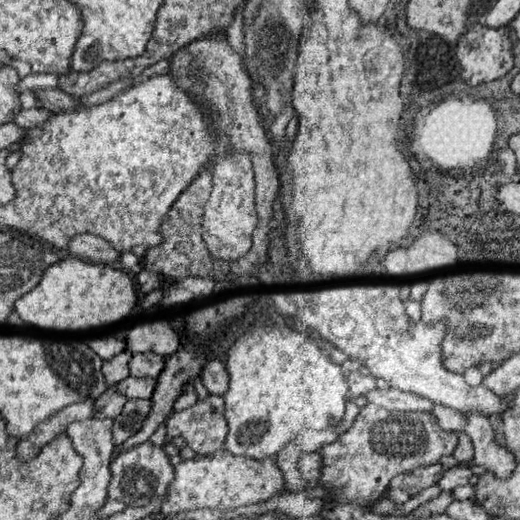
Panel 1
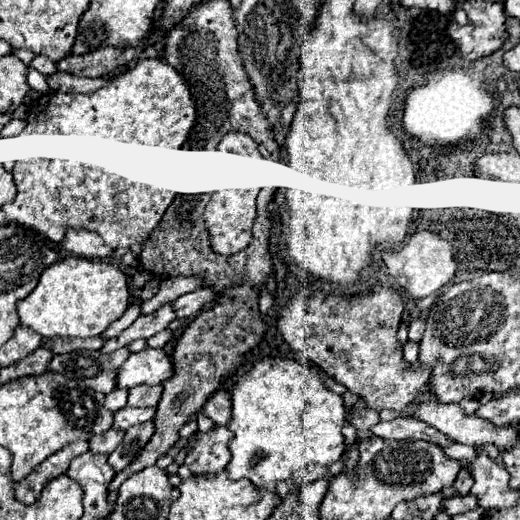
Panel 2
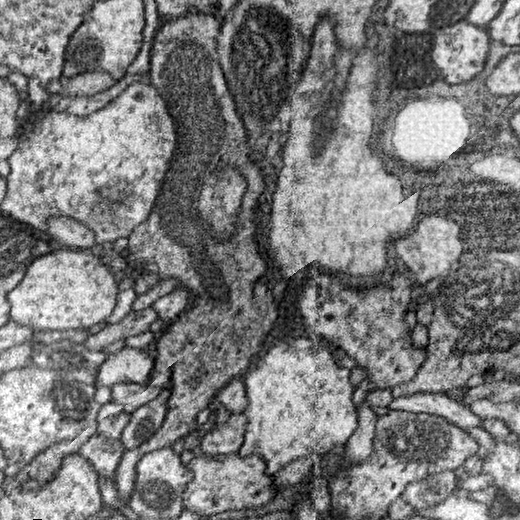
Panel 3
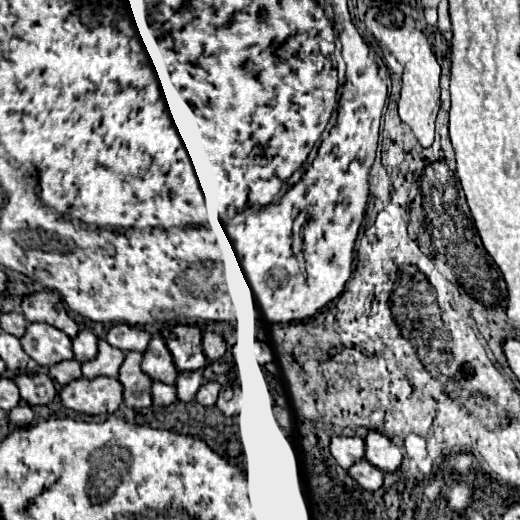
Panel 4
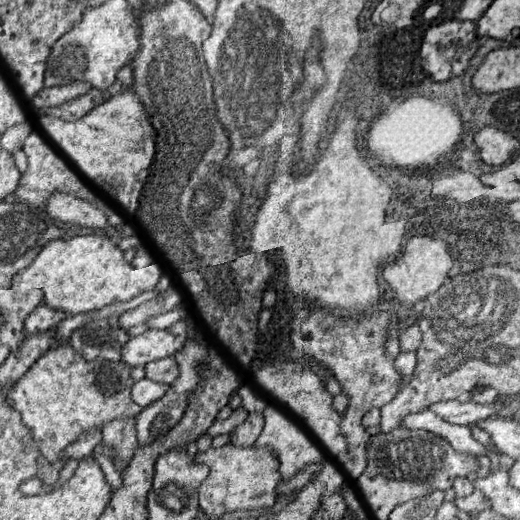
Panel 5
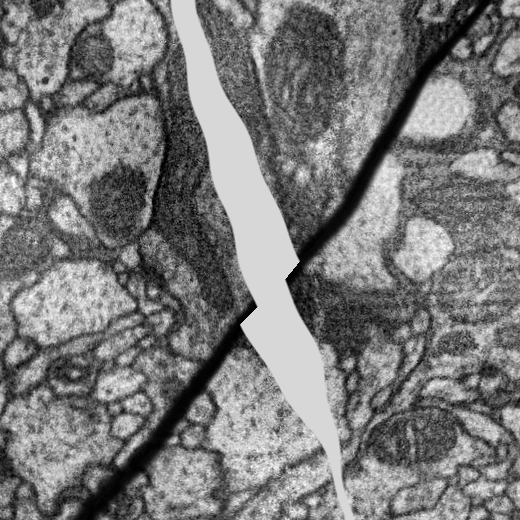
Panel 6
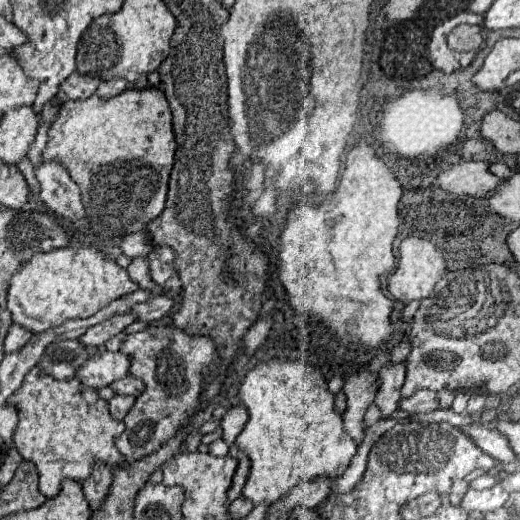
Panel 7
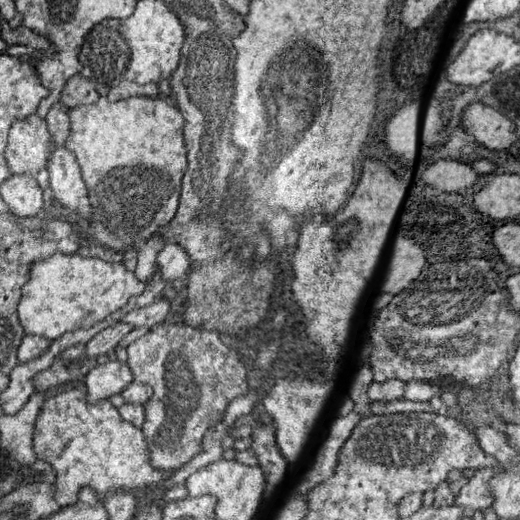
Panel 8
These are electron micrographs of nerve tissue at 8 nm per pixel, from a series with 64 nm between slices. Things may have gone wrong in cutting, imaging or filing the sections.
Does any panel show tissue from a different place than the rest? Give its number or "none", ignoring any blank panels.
4

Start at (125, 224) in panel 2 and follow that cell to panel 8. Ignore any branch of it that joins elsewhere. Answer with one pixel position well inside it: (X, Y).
(131, 153)

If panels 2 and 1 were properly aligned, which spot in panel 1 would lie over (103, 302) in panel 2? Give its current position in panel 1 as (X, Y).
(104, 305)

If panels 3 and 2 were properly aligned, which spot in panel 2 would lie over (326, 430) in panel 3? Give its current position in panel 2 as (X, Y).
(315, 454)

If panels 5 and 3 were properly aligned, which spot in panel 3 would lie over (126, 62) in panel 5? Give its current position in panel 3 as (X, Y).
(141, 56)

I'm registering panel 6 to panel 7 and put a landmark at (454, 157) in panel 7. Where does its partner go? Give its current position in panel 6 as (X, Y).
(459, 143)

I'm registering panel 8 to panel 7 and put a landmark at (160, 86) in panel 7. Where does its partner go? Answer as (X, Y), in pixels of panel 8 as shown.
(169, 89)

